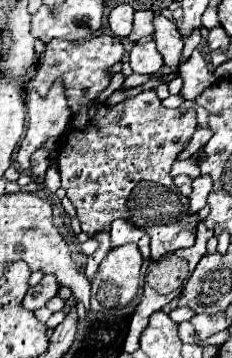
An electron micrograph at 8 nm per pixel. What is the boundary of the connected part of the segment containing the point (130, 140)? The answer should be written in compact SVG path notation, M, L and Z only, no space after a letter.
M102 33L82 43L70 43L66 39L52 39L46 45L42 61L36 69L34 89L40 95L46 95L46 91L58 79L62 79L66 87L66 97L72 109L72 119L66 127L66 133L62 133L58 141L56 163L58 163L58 171L62 177L62 187L66 189L68 199L76 207L82 231L94 237L100 231L108 233L112 221L124 219L150 235L152 259L160 259L172 253L174 249L190 247L194 243L194 227L200 223L198 215L190 215L190 199L178 191L170 175L172 163L190 143L194 131L198 129L198 121L196 121L194 109L186 109L186 111L166 109L154 89L144 89L136 97L128 97L120 101L118 105L100 103L98 101L100 93L112 81L110 67L118 63L122 55L124 55L124 43L116 35Z

